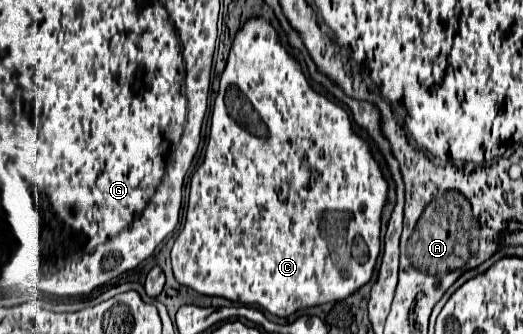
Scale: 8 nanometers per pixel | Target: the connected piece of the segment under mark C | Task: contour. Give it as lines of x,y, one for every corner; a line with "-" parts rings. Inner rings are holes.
262,16
250,18
236,32
226,68
220,76
204,162
192,176
186,222
170,253
174,276
182,286
204,296
222,296
246,306
260,306
280,318
288,318
302,308
344,300
370,282
380,254
382,208
388,202
388,182
382,166
372,156
370,144
354,132
350,114
316,92
308,84
308,78
278,78
278,70
300,70
296,66
298,60
280,42
270,20
-
230,86
236,86
244,96
250,94
246,98
252,110
222,104
-
316,138
324,138
320,150
330,158
330,164
322,174
312,176
308,190
296,188
296,172
-
358,242
364,242
368,248
366,262
360,262
352,254

